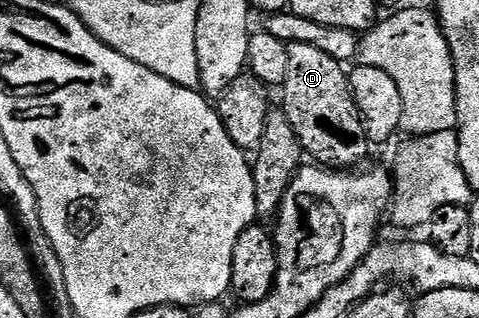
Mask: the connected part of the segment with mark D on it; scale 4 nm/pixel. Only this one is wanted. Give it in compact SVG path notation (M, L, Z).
M309 44L287 45L287 55L289 64L280 89L280 105L298 136L301 149L325 168L352 169L359 166L356 164L365 159L370 145L343 64Z

